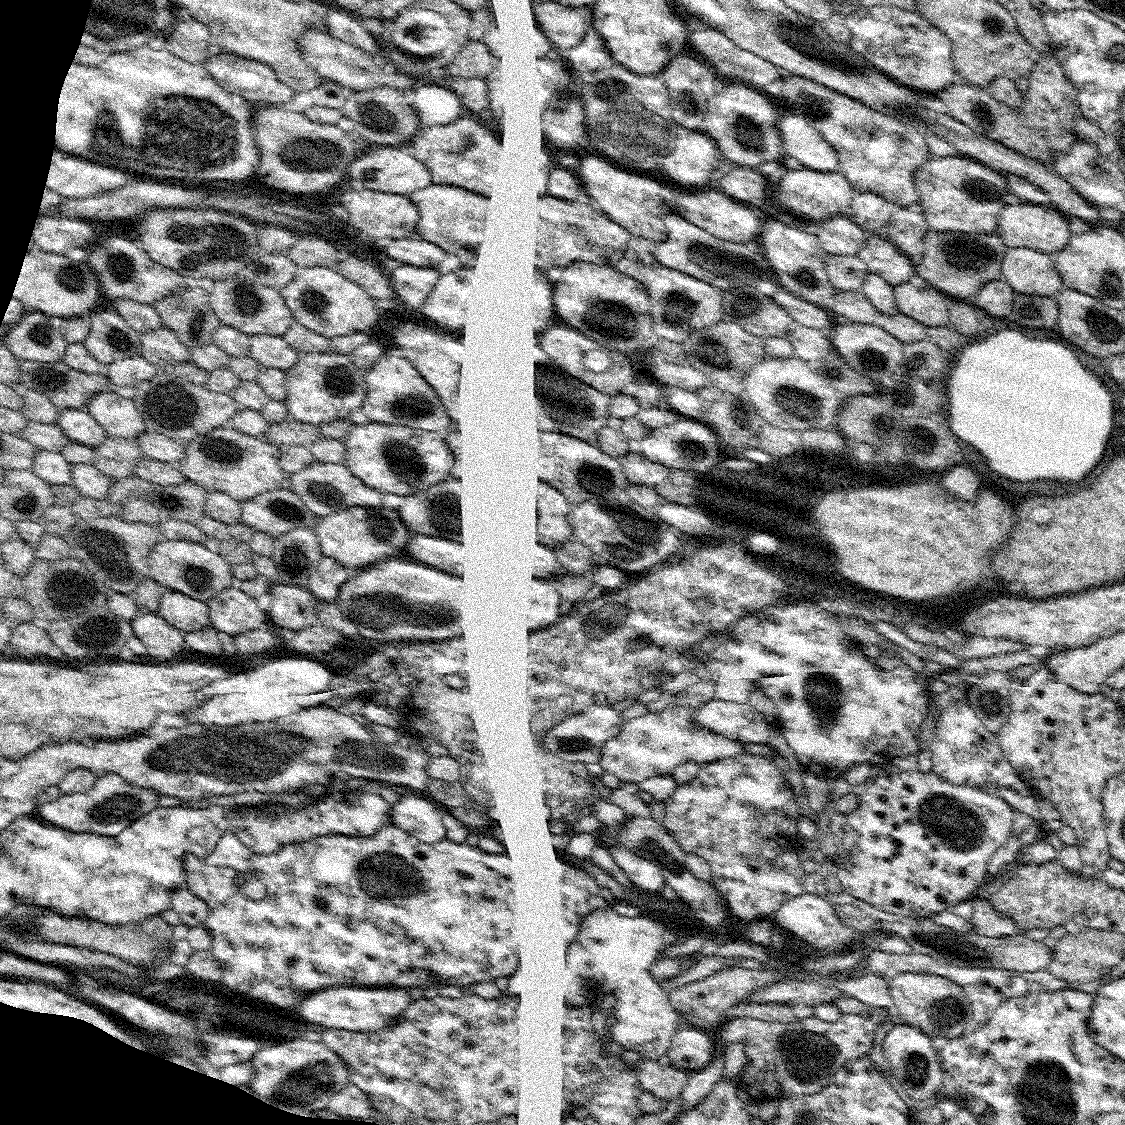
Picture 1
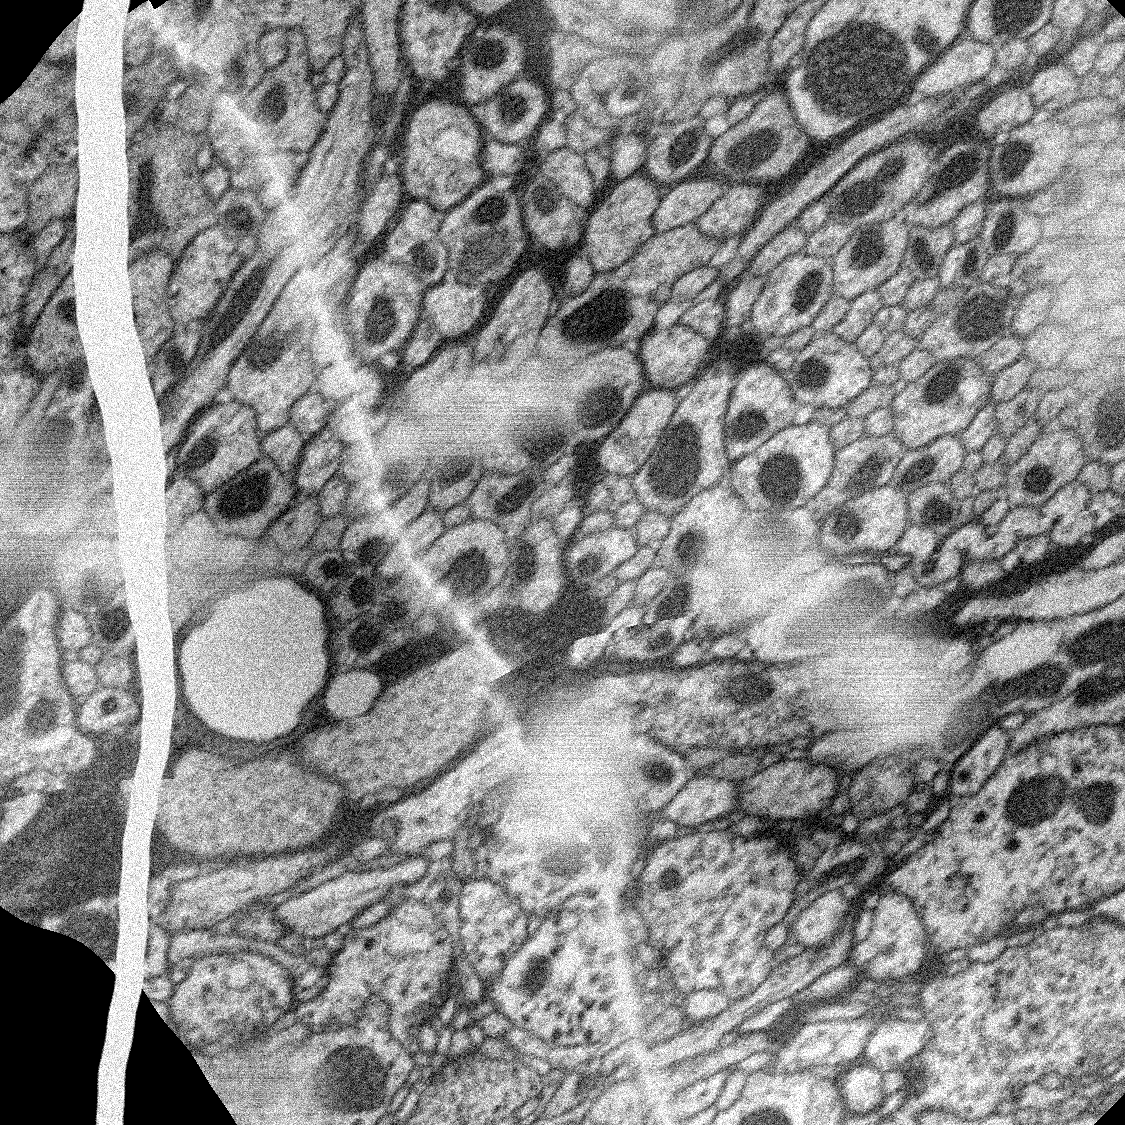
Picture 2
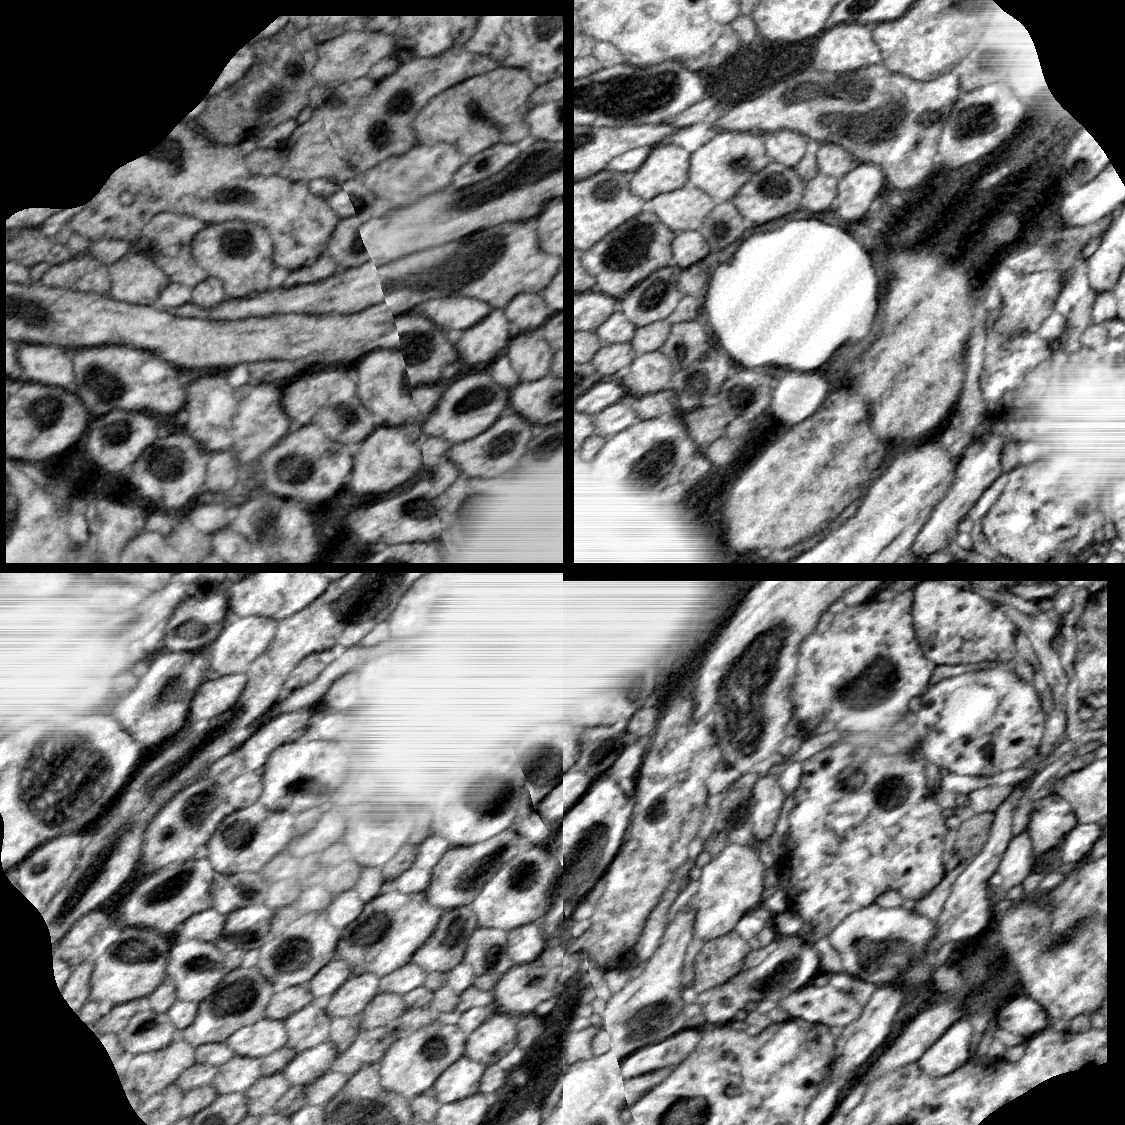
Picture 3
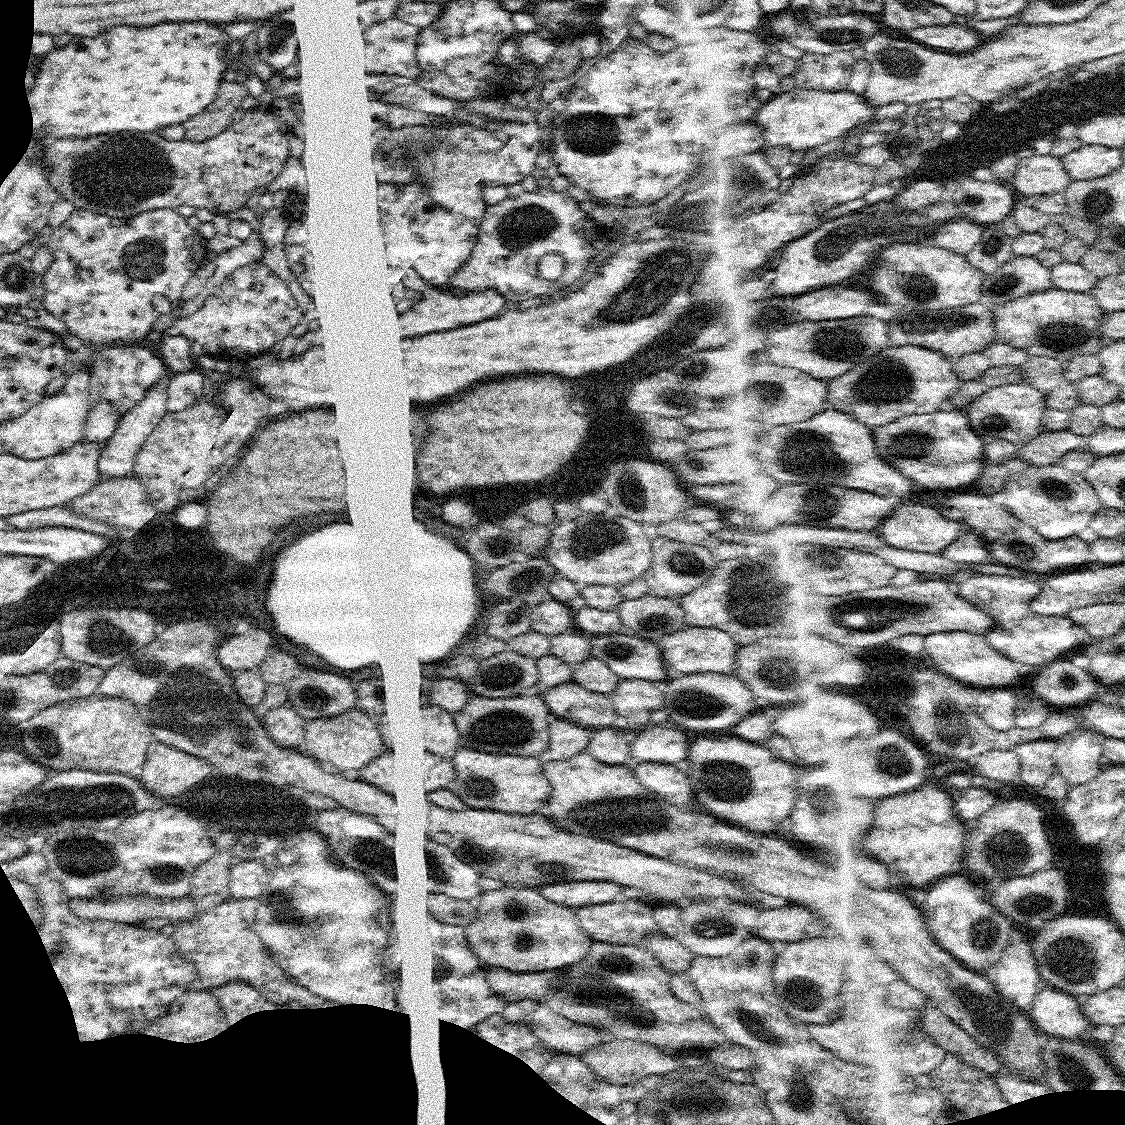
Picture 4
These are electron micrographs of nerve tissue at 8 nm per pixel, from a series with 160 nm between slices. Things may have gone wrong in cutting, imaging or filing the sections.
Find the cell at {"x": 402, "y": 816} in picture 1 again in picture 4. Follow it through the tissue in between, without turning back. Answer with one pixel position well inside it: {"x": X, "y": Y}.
{"x": 957, "y": 39}

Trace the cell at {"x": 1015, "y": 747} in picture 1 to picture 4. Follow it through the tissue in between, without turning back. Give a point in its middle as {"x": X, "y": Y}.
{"x": 252, "y": 309}

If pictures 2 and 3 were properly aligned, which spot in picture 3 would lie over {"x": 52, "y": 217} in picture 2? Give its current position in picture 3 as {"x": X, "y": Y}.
{"x": 369, "y": 64}

